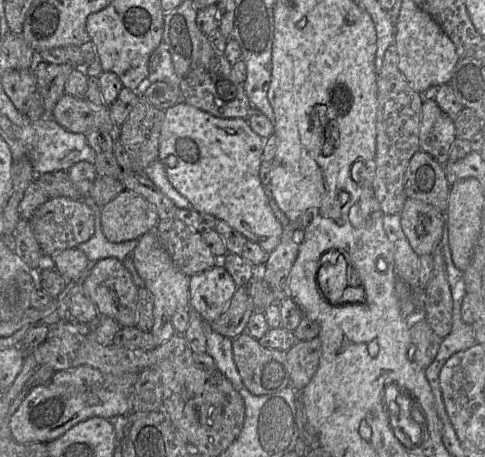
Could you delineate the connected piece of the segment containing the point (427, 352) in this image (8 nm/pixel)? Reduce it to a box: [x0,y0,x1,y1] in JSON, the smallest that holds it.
[409,318,444,370]

